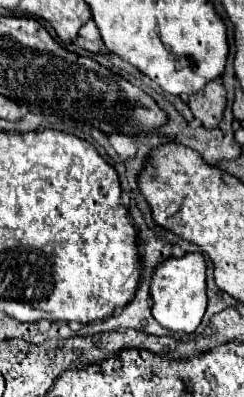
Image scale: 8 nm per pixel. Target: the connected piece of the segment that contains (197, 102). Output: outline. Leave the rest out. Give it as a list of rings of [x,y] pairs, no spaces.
[[[212,81],[208,83],[202,91],[190,95],[188,107],[192,109],[194,117],[202,121],[206,129],[218,127],[218,123],[224,117],[224,107],[226,107],[226,89],[222,83]]]

